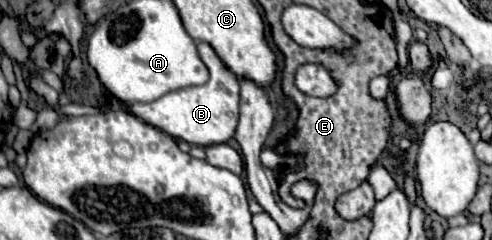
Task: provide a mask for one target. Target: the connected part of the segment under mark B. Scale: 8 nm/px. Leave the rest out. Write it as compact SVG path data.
M201 42L199 56L205 62L205 66L211 72L211 78L203 86L191 86L183 90L169 92L155 100L153 104L133 104L131 112L145 120L147 124L153 124L155 128L161 128L173 138L181 138L189 144L197 146L211 146L211 144L223 144L229 142L235 134L237 120L239 120L239 80L229 68L223 64L223 60L215 54L215 50Z

